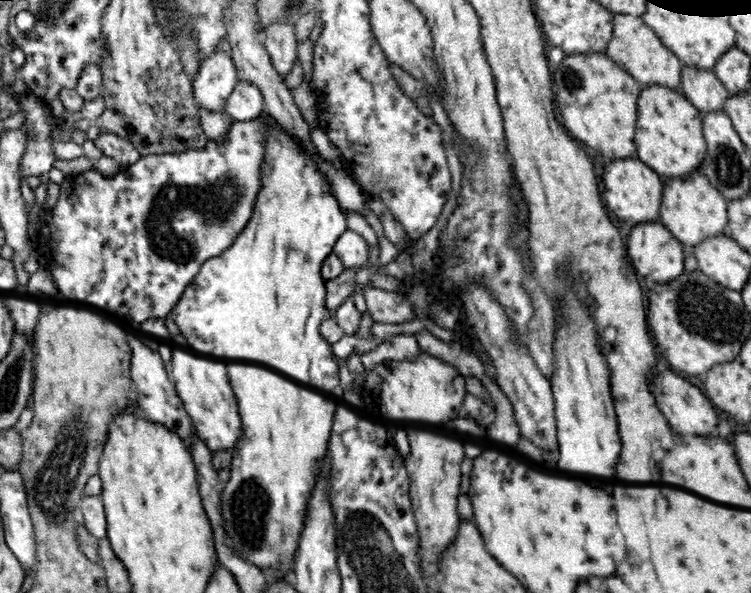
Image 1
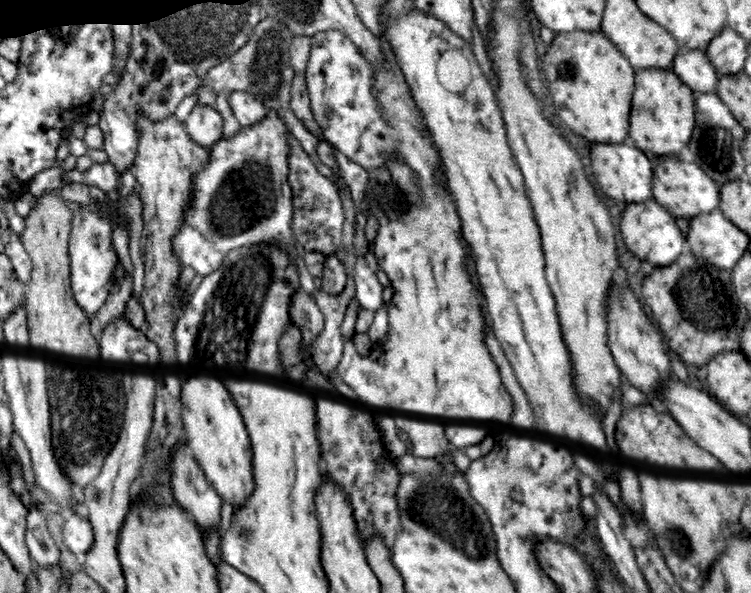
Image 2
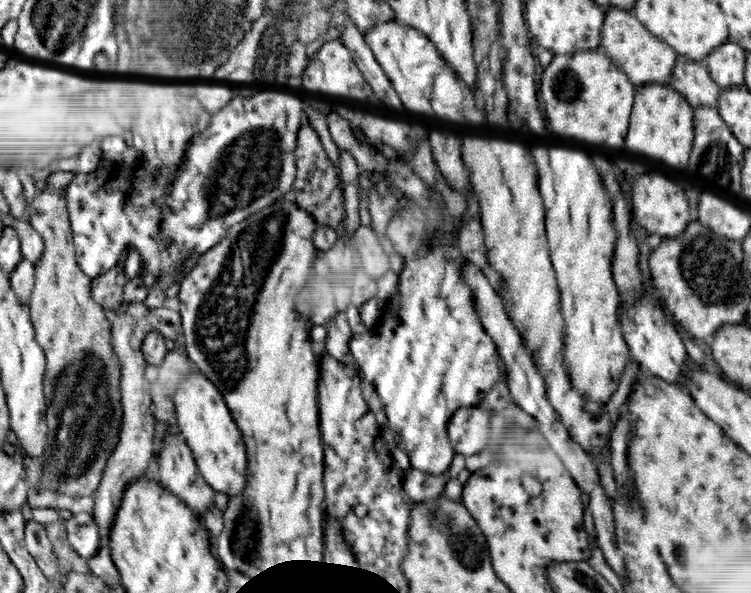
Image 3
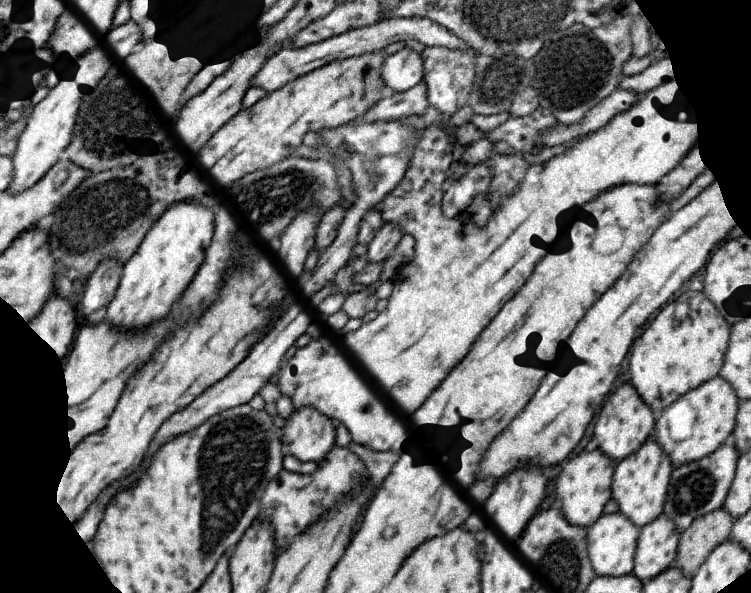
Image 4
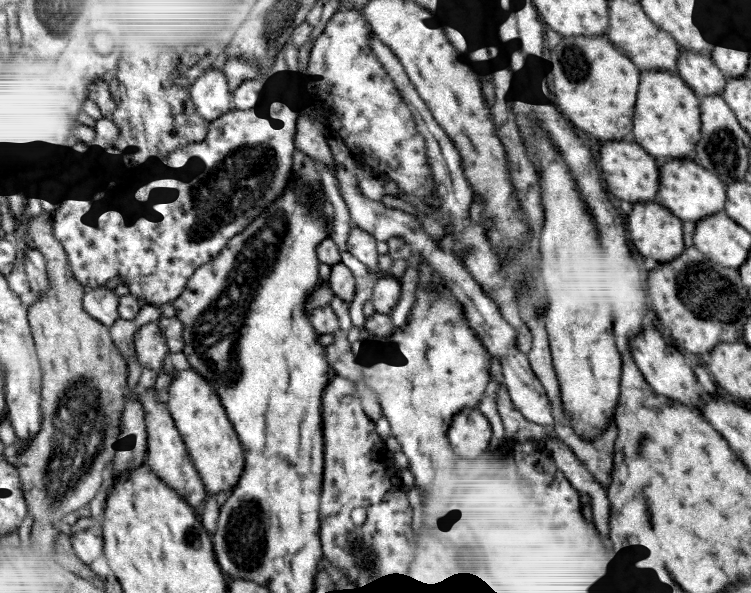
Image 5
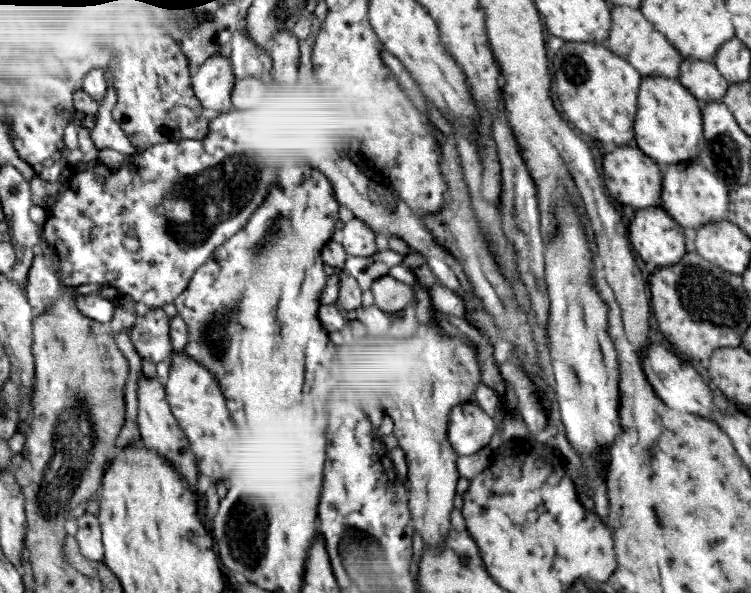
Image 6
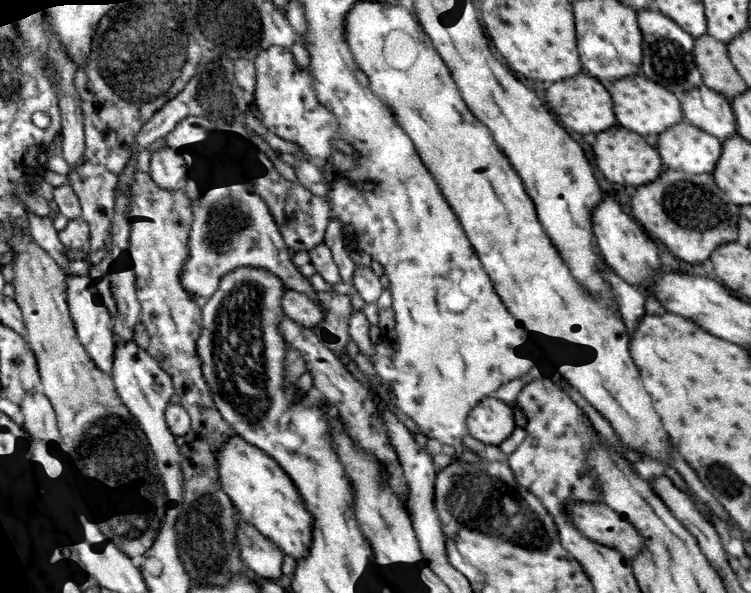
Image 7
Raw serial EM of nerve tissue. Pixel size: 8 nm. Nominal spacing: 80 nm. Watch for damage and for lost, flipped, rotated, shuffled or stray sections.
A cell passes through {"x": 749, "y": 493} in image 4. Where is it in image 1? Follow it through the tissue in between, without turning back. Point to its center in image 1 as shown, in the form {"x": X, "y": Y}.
{"x": 750, "y": 118}

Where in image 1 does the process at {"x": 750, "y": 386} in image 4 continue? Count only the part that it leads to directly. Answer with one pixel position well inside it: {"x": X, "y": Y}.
{"x": 644, "y": 56}

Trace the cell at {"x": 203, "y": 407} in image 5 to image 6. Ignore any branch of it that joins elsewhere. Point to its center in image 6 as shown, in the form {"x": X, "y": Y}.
{"x": 196, "y": 402}

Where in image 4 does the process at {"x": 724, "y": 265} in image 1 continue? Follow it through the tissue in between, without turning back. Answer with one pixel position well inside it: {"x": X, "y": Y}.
{"x": 611, "y": 540}

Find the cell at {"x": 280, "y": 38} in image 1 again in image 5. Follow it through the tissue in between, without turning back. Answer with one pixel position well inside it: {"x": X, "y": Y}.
{"x": 151, "y": 228}

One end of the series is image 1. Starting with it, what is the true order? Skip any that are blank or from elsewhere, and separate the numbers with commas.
1, 6, 5, 3, 2, 7, 4

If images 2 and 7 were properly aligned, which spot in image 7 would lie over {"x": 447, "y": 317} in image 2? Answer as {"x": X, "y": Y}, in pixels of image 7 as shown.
{"x": 448, "y": 286}

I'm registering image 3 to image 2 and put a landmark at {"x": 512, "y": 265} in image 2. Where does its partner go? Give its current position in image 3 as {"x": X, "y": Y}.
{"x": 517, "y": 238}

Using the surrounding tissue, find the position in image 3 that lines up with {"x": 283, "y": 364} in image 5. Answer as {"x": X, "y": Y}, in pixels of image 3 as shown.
{"x": 285, "y": 354}

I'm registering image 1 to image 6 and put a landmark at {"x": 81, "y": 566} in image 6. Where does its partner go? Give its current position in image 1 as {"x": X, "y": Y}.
{"x": 85, "y": 553}

